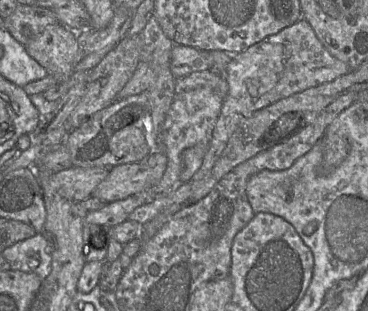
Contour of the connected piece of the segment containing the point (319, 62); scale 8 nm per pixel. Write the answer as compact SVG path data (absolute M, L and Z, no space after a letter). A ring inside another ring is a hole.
M304 19L233 55L224 70L228 92L223 98L202 166L192 179L201 180L211 173L233 133L257 111L282 98L331 82L348 71L349 66L330 54ZM249 77L260 79L260 89L252 84L245 86Z

